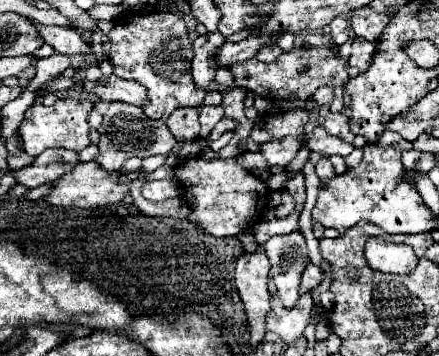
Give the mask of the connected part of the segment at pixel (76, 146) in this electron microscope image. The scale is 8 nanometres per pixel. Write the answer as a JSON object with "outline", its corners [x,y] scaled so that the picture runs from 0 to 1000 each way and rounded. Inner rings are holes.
{"outline":[[[132,278],[118,301],[105,295],[73,295],[59,312],[59,329],[41,362],[55,424],[68,430],[73,441],[91,435],[109,413],[141,413],[141,419],[164,419],[164,424],[187,424],[205,407],[205,351],[200,351],[200,323],[214,306],[214,289],[200,278]]]}

